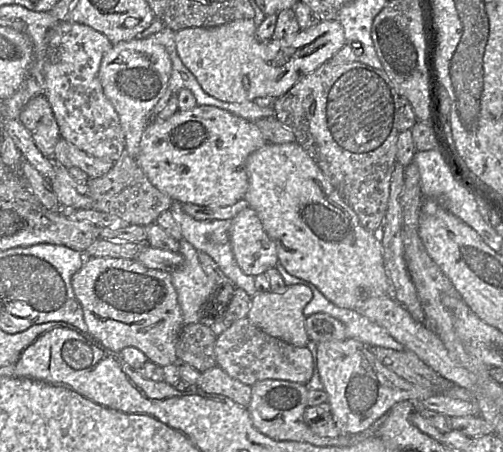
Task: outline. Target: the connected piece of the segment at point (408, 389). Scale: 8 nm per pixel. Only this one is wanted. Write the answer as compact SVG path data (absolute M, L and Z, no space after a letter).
M354 338L317 343L314 365L328 396L330 414L339 425L341 434L358 434L368 430L400 401L416 402L436 394L399 377L377 359L369 346Z

